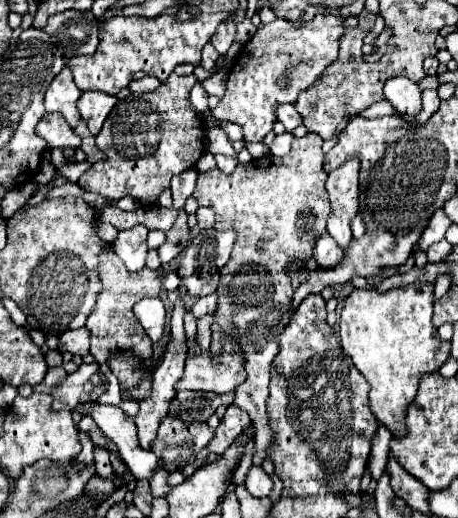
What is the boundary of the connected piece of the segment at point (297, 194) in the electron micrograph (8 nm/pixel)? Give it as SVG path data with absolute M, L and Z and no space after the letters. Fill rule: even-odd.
M307 133L301 139L293 139L291 151L285 157L265 155L251 163L239 163L231 175L223 175L217 167L211 171L199 173L197 187L193 197L197 199L199 207L211 207L215 213L215 229L217 231L235 231L235 245L229 263L221 271L221 281L217 287L217 323L213 325L213 341L211 349L221 349L221 333L229 333L245 351L245 371L247 381L237 387L235 391L235 405L249 413L255 425L255 457L253 465L261 465L267 457L267 449L273 443L273 429L269 427L269 417L265 409L267 389L269 389L269 375L271 375L271 361L275 359L279 345L277 337L283 333L285 325L291 319L291 297L295 289L317 269L313 259L313 247L321 233L325 233L327 217L331 211L329 197L325 191L327 173L323 171L323 139L319 135Z

